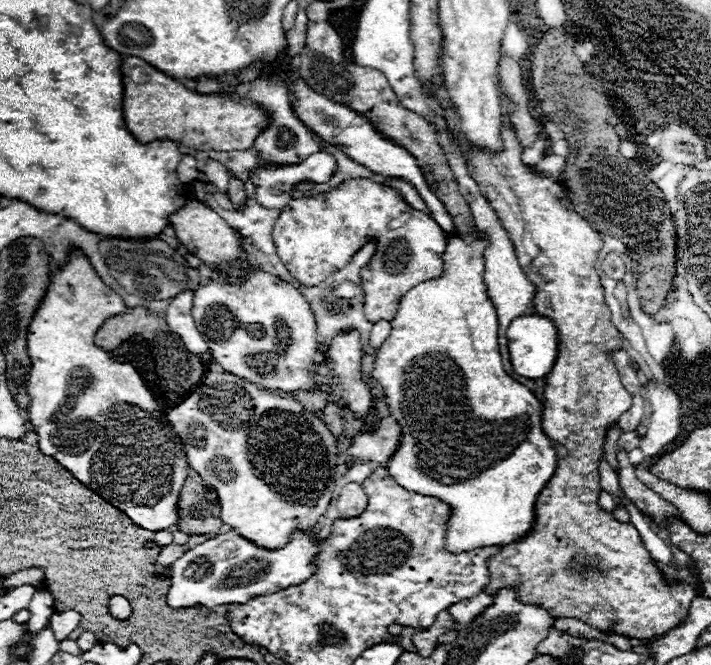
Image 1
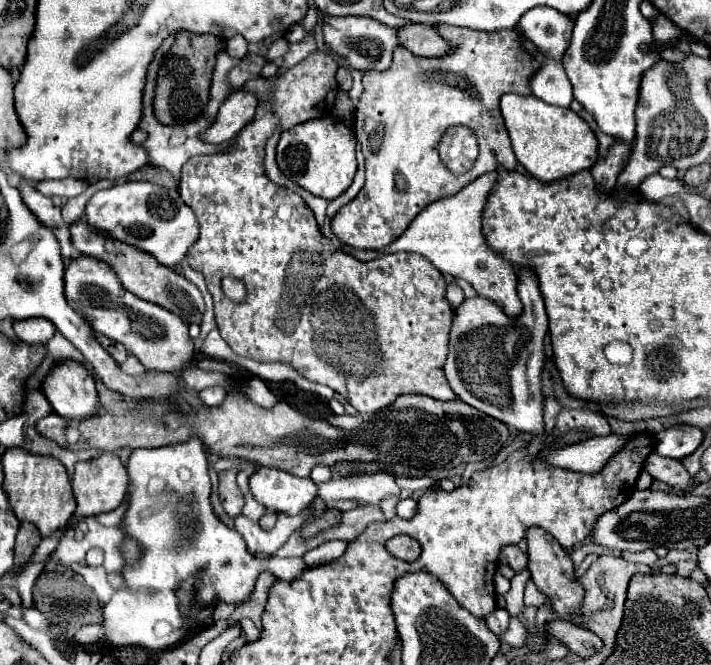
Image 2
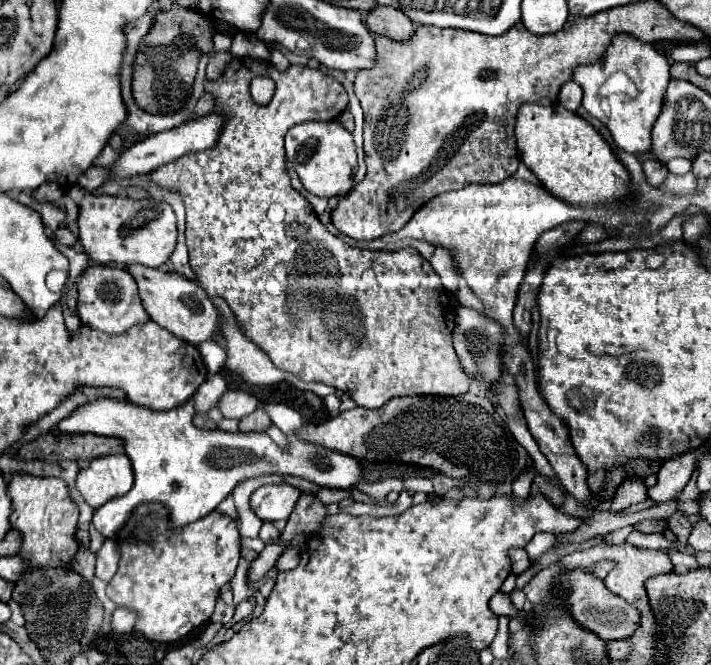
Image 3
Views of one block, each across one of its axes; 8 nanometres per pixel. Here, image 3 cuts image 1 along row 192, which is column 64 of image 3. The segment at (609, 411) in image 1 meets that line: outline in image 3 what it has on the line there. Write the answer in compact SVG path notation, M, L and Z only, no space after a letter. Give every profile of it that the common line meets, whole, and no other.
M20 474L10 478L8 494L12 498L14 510L10 514L10 524L22 534L22 546L18 550L18 556L30 568L68 566L78 552L78 506L72 502L66 482L62 482L62 478L38 478Z

